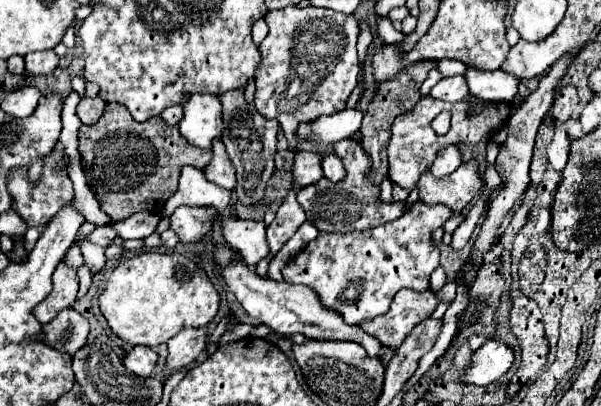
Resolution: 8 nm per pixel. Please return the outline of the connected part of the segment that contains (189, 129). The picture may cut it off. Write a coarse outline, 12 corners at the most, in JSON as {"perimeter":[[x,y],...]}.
{"perimeter":[[189,94],[181,134],[211,148],[221,136],[221,104],[213,94]]}

